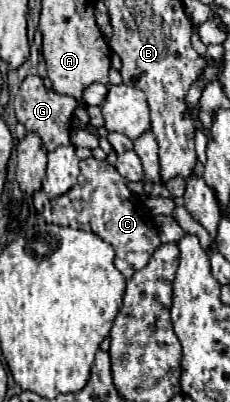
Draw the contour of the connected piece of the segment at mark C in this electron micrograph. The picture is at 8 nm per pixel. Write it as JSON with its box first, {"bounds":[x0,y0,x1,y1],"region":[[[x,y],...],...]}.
{"bounds":[42,158,160,278],"region":[[[86,158],[80,162],[78,184],[64,196],[50,200],[50,204],[44,208],[42,214],[44,214],[44,220],[50,224],[92,230],[100,238],[104,238],[108,244],[112,244],[116,250],[114,266],[126,278],[130,278],[136,270],[142,270],[148,264],[152,250],[160,246],[156,224],[152,216],[148,216],[146,206],[126,188],[126,180],[120,178],[116,168],[96,158]]]}

